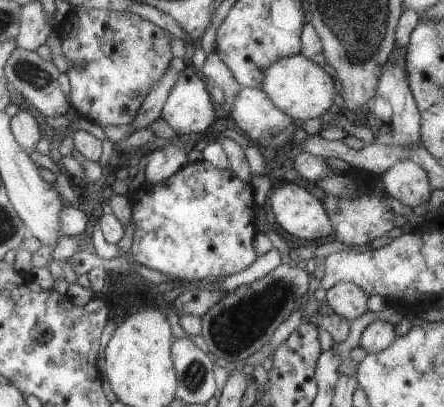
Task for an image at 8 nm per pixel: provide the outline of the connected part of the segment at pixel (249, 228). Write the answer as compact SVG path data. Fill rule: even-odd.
M205 159L188 162L183 168L180 168L175 174L163 180L162 183L151 184L145 182L137 187L133 192L128 193L131 198L132 206L132 224L134 224L134 237L131 247L131 255L140 265L158 270L171 276L171 281L177 284L193 286L198 280L205 280L205 278L218 278L223 280L226 276L237 274L251 266L252 262L258 257L254 249L254 240L256 234L259 232L256 226L256 212L257 204L253 199L253 187L251 182L244 181L239 178L230 168L220 169L214 164L211 164Z

